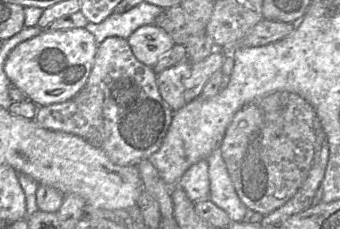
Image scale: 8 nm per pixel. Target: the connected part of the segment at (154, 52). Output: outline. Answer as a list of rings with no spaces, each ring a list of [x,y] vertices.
[[[155,24],[139,27],[127,41],[137,60],[149,67],[153,67],[175,45],[171,36]]]

